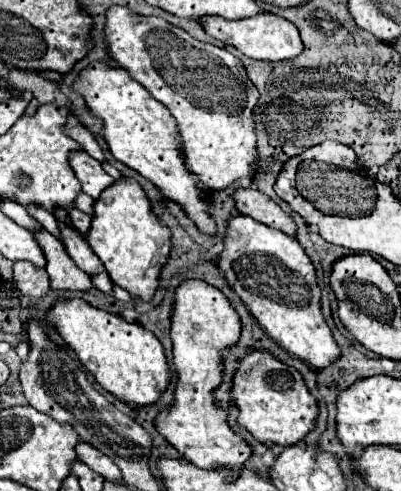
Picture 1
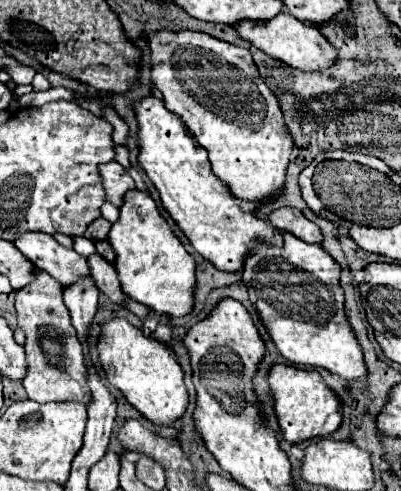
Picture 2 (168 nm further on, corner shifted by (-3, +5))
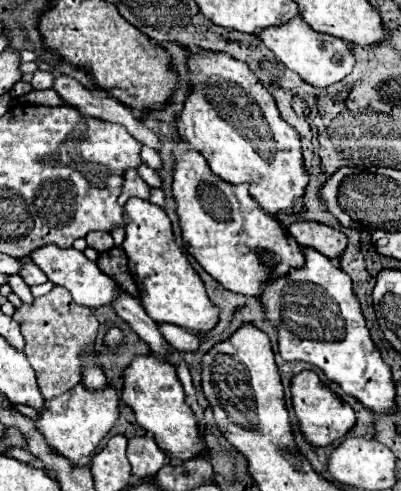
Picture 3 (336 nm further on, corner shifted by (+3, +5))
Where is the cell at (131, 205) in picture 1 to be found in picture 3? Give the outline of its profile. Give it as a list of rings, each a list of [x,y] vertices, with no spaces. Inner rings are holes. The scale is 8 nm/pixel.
[[[130,198],[128,204],[126,204],[126,216],[130,218],[130,222],[126,224],[126,240],[124,240],[122,248],[128,254],[128,268],[130,268],[132,278],[138,284],[140,302],[146,308],[148,316],[154,318],[156,322],[168,322],[168,324],[188,328],[188,330],[198,332],[198,334],[200,332],[210,332],[220,320],[220,308],[208,298],[204,282],[200,280],[196,270],[190,266],[186,254],[178,246],[178,242],[174,238],[174,232],[172,232],[172,222],[166,216],[166,212],[160,206],[154,206],[152,202]]]

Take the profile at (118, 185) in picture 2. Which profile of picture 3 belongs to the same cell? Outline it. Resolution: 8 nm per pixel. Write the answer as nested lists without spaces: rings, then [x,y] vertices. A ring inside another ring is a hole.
[[[128,170],[124,176],[124,188],[122,194],[118,198],[118,204],[124,206],[130,198],[150,198],[150,186],[140,178],[140,174],[136,170]]]

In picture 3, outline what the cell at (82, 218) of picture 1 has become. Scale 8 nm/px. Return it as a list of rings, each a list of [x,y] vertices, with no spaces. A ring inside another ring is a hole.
[[[90,232],[86,236],[86,242],[90,248],[94,248],[96,252],[108,252],[114,246],[114,240],[108,232]]]

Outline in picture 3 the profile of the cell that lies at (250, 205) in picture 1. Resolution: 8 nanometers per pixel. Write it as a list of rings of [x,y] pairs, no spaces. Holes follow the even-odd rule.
[[[296,222],[288,226],[288,232],[304,248],[314,248],[332,260],[340,260],[348,246],[348,236],[344,232],[318,222]]]

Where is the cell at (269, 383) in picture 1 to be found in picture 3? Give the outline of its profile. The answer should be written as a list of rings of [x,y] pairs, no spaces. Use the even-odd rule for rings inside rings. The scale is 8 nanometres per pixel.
[[[304,370],[292,378],[292,404],[294,412],[300,420],[300,428],[304,438],[314,446],[328,446],[348,434],[356,424],[356,414],[342,398],[330,392],[322,382],[318,382],[318,374],[312,370]]]

